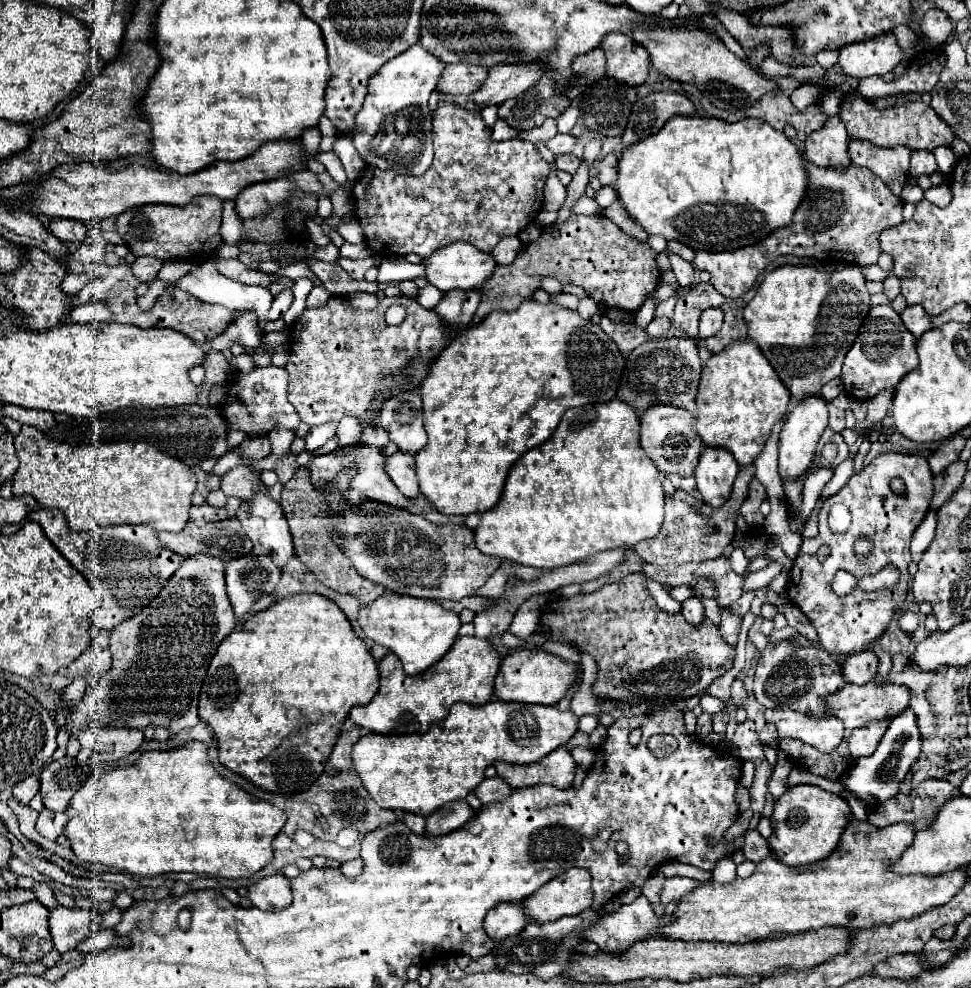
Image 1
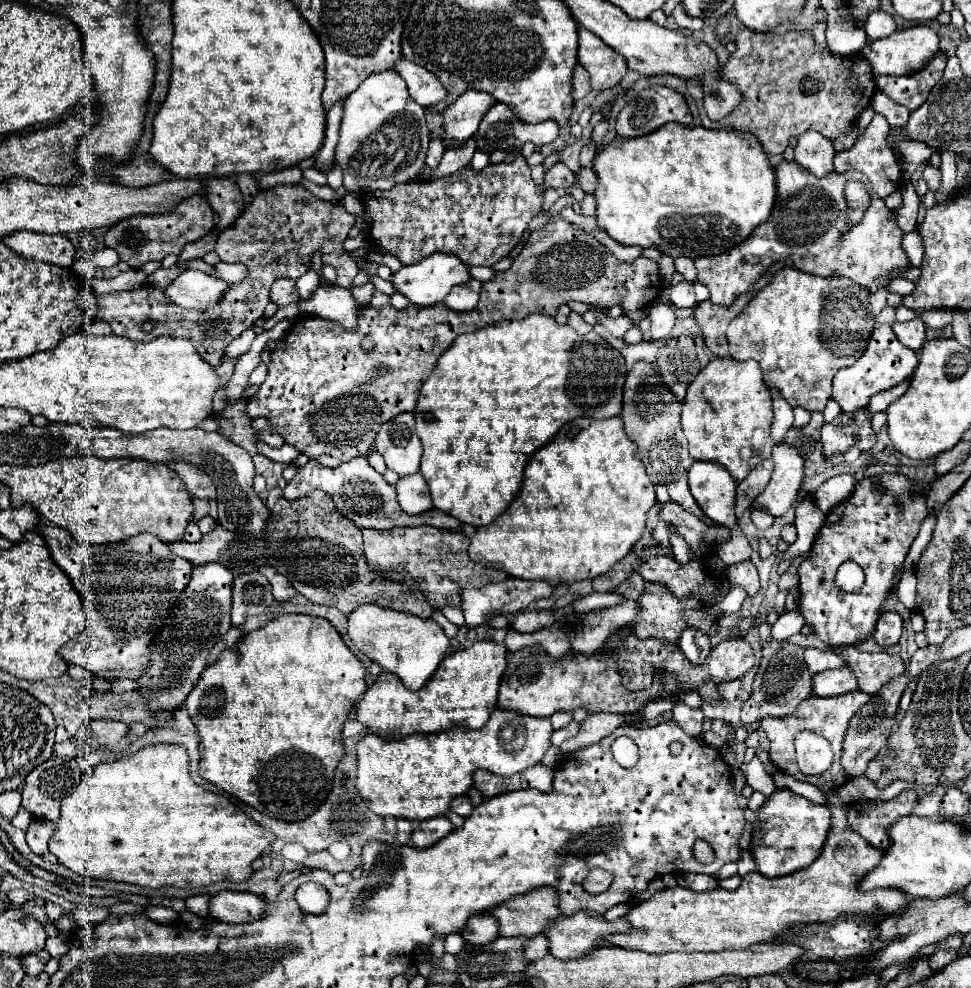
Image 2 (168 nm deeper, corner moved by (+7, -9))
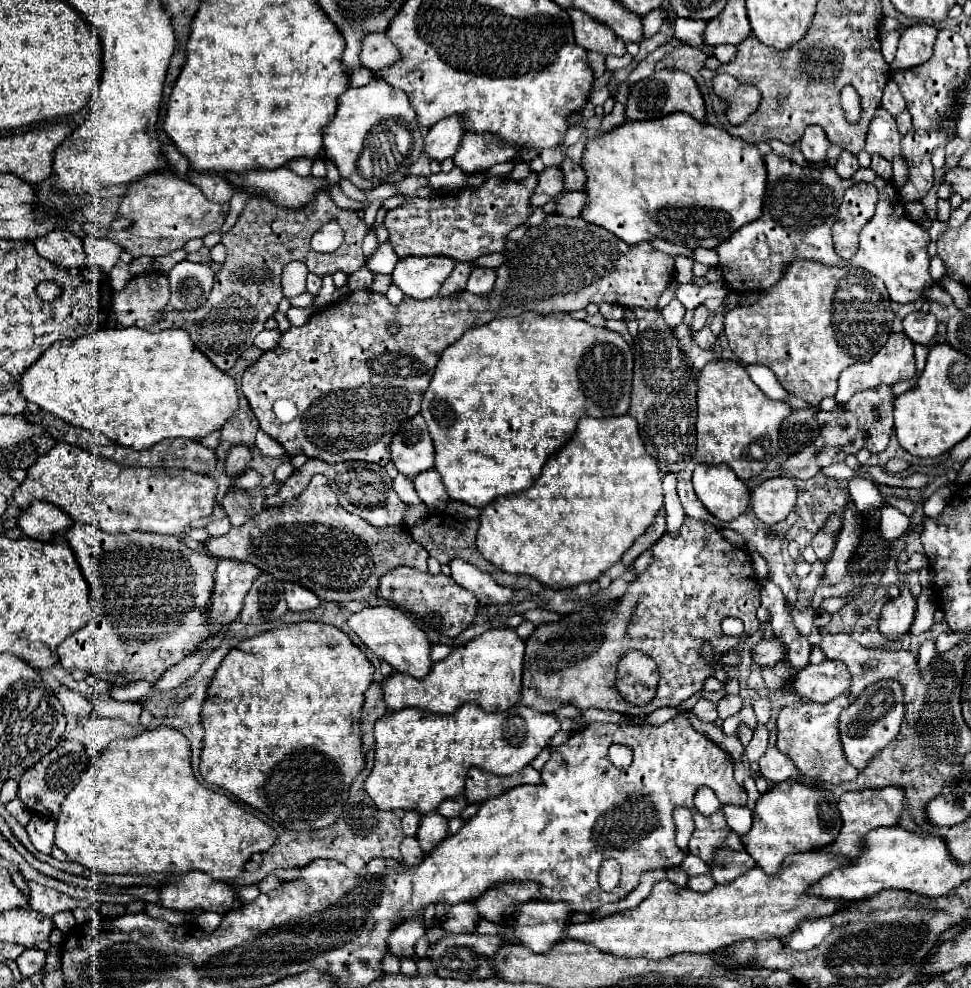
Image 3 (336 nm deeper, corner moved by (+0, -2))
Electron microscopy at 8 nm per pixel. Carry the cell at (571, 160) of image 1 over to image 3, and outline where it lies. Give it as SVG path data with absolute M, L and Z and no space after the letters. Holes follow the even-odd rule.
M558 165L546 167L542 173L538 173L538 185L536 185L536 191L534 191L530 203L534 207L542 207L550 199L558 197L562 191L564 191L562 189L562 173L558 173Z

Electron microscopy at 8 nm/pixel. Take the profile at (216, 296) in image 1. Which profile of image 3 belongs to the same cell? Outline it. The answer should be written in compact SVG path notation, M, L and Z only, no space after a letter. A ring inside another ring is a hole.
M180 261L170 273L170 309L198 309L204 305L204 301L210 295L212 283L214 283L214 271L210 267L204 267L200 263L190 263L190 261Z

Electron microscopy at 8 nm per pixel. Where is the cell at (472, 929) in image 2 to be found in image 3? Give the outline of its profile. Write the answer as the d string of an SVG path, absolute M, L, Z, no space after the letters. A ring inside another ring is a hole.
M458 903L446 909L442 927L450 933L476 933L480 915L474 903Z

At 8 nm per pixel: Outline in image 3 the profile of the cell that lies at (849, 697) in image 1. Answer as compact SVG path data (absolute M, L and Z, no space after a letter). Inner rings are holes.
M844 693L842 697L836 697L830 703L818 705L814 701L802 701L802 703L780 709L778 721L776 721L776 727L778 727L776 747L794 759L794 763L802 775L818 777L832 785L838 785L842 781L852 781L858 775L858 769L850 767L850 763L846 763L846 757L842 753L842 743L838 737L838 715L852 701L854 701L854 697Z

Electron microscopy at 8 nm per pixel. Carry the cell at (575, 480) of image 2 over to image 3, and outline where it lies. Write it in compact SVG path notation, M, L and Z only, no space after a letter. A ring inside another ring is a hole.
M582 417L570 441L552 453L536 483L520 495L498 497L482 509L476 535L478 551L506 573L524 573L552 589L598 579L654 523L664 503L656 461L646 453L634 417Z

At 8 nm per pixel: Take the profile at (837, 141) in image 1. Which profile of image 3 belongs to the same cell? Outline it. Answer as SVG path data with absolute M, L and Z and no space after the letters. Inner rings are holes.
M818 125L808 127L800 139L800 151L808 163L826 163L826 155L828 155L830 145L832 143L826 137L824 129Z

